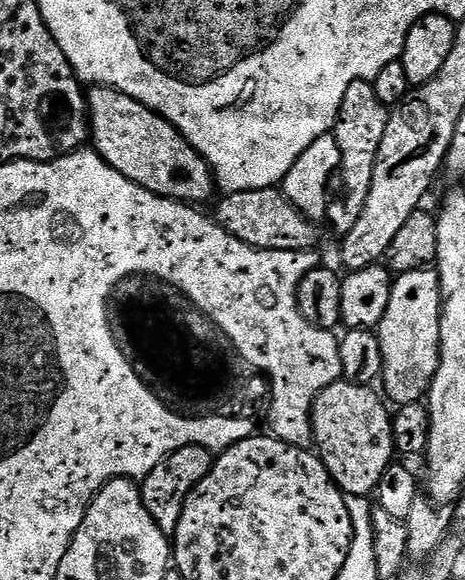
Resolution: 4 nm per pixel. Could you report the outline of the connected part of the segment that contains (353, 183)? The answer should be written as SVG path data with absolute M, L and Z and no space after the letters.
M356 81L347 87L343 95L343 103L339 107L335 136L339 143L341 156L340 176L345 176L345 197L330 200L327 214L327 225L344 235L355 227L359 215L363 215L363 207L367 203L367 191L371 191L371 175L375 175L375 159L379 155L379 143L383 143L383 131L387 131L387 119L390 106L379 103L379 95L375 95L372 81Z

